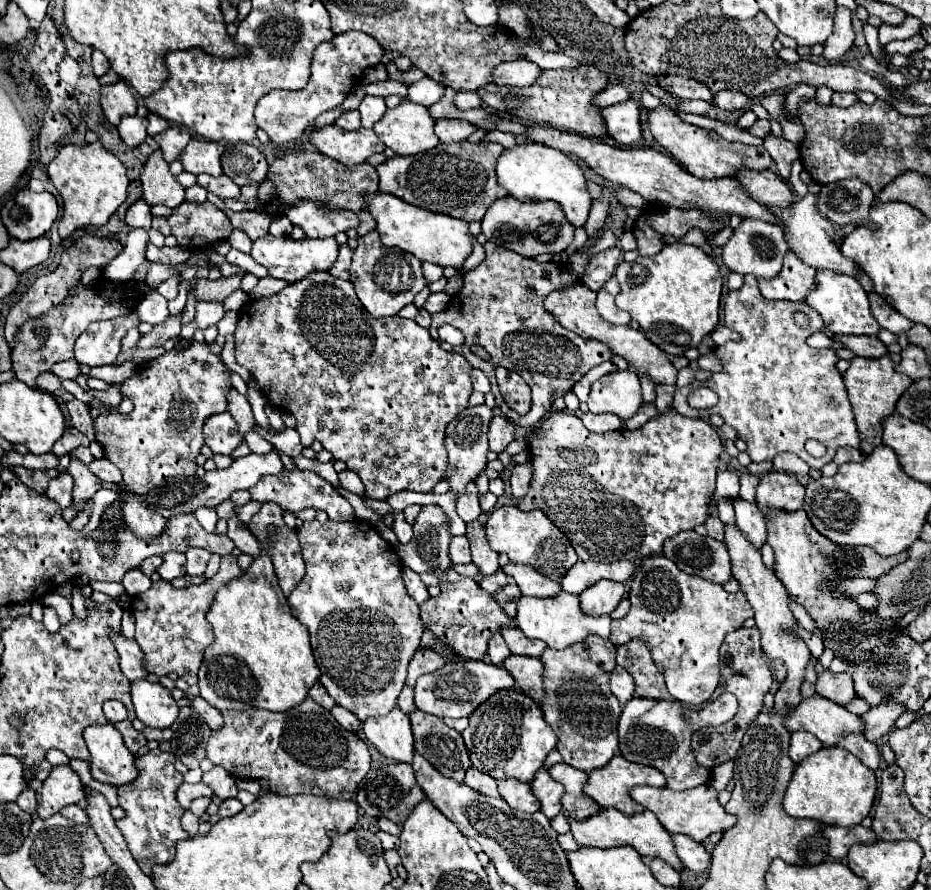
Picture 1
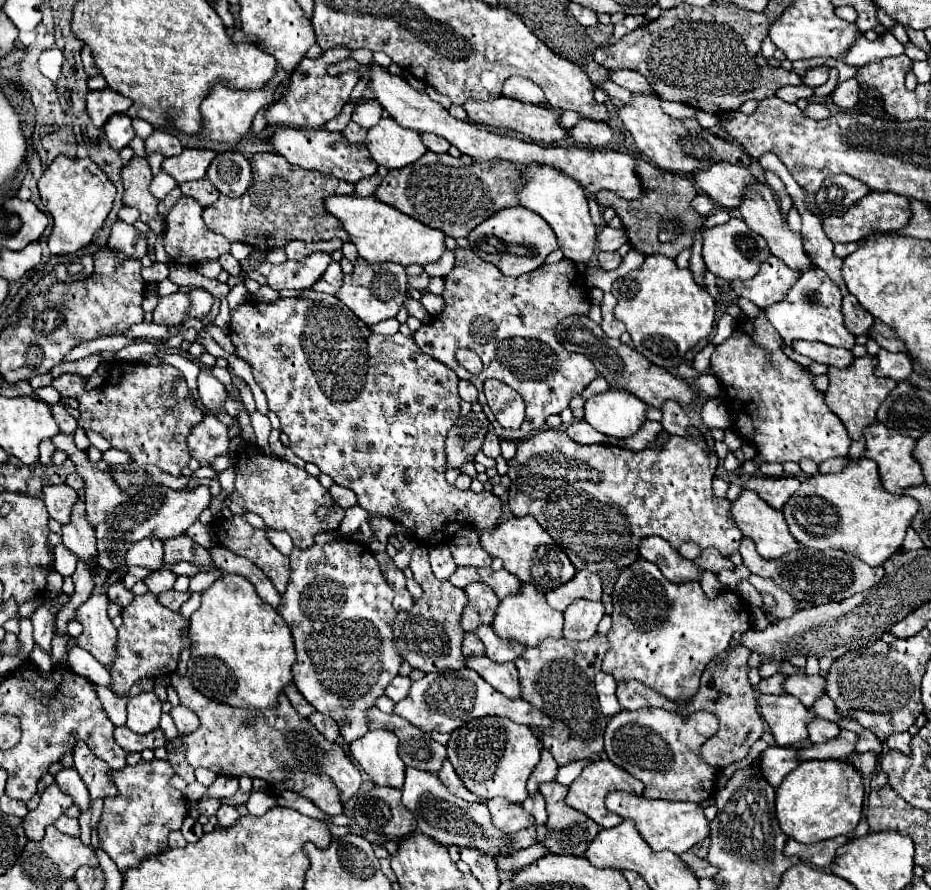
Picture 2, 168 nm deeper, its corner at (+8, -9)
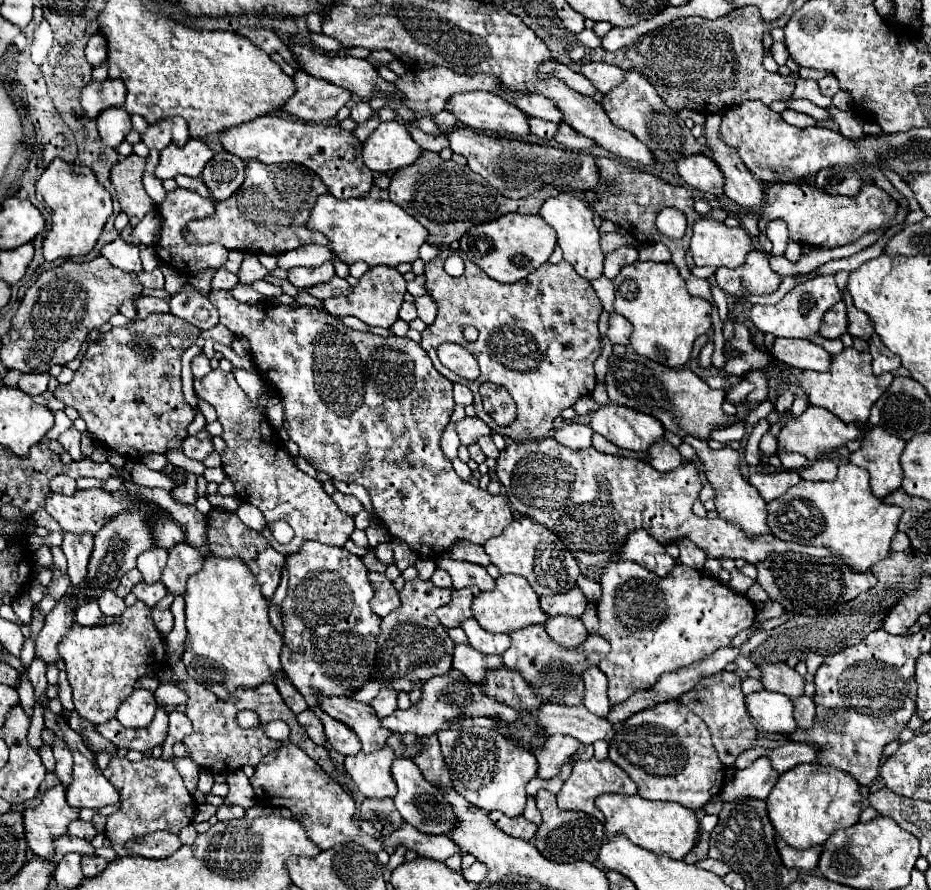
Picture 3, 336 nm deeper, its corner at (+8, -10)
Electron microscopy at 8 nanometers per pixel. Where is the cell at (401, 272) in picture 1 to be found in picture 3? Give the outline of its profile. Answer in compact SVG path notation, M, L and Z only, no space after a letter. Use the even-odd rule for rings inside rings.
M369 268L349 296L325 300L325 310L337 316L355 316L363 320L367 326L391 328L403 304L403 294L405 294L405 278L397 272L397 268Z

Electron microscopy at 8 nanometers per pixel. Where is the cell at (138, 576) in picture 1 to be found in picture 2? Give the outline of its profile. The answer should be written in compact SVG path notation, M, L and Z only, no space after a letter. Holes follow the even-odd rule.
M115 581L113 585L107 587L107 597L109 597L109 601L113 601L113 603L117 603L119 607L125 609L125 607L133 601L135 595L133 595L129 589L125 589L121 581Z

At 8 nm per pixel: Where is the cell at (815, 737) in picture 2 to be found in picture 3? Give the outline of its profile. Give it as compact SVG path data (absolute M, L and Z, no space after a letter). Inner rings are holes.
M801 696L793 700L795 704L795 722L801 726L801 730L809 730L815 724L815 704L809 696Z

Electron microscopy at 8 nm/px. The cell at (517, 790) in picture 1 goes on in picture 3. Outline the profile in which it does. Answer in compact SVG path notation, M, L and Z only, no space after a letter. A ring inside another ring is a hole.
M489 812L489 818L491 822L503 830L505 834L509 836L515 836L515 838L523 838L523 840L531 840L537 832L537 824L525 820L523 816L517 816L517 818L509 818L505 816L503 812Z

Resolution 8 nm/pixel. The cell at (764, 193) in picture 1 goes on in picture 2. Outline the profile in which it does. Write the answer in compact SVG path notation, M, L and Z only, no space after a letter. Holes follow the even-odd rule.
M719 161L703 171L695 169L691 175L705 195L709 195L715 203L727 209L739 207L745 187L755 181L747 167L729 165L725 161Z

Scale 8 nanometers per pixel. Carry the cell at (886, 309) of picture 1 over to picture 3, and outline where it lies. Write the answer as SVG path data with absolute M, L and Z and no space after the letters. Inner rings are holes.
M841 300L839 304L835 304L823 318L823 326L821 326L821 336L823 338L841 338L847 332L849 320L847 320L847 308L845 302Z

